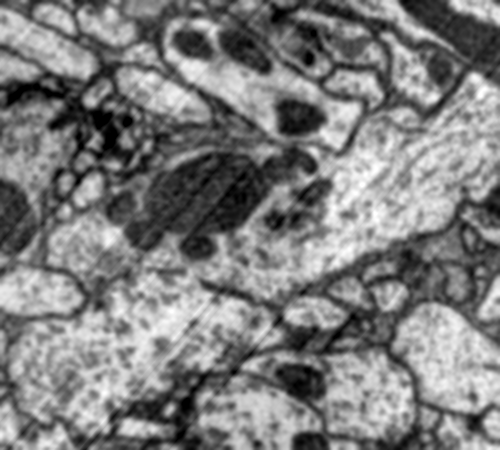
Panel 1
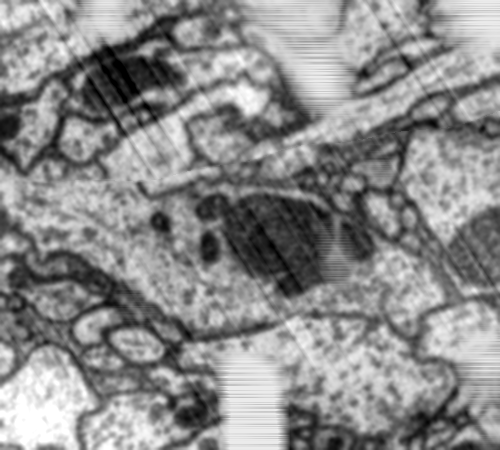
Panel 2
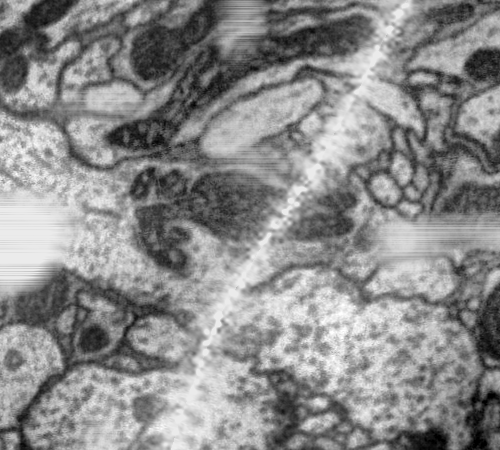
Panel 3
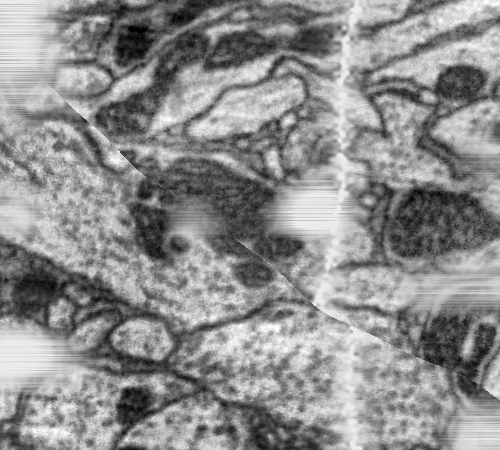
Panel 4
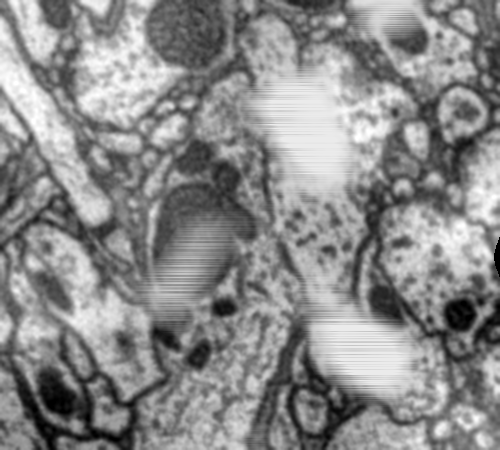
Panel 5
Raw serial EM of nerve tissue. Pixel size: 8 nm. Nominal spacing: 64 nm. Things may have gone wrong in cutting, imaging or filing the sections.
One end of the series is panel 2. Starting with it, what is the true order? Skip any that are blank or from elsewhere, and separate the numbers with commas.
2, 5, 1, 4, 3

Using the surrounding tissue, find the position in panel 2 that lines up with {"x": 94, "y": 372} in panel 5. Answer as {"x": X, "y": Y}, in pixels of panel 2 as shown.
{"x": 127, "y": 124}

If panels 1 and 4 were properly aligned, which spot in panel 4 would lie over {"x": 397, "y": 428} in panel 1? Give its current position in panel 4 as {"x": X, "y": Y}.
{"x": 44, "y": 443}

